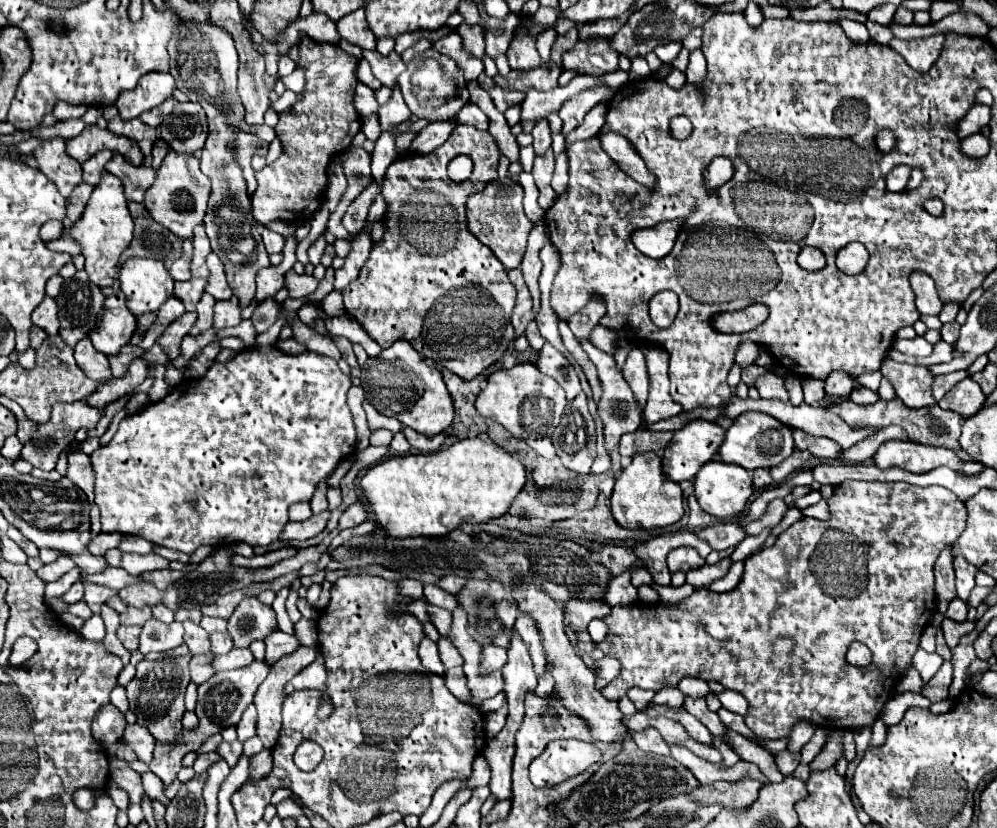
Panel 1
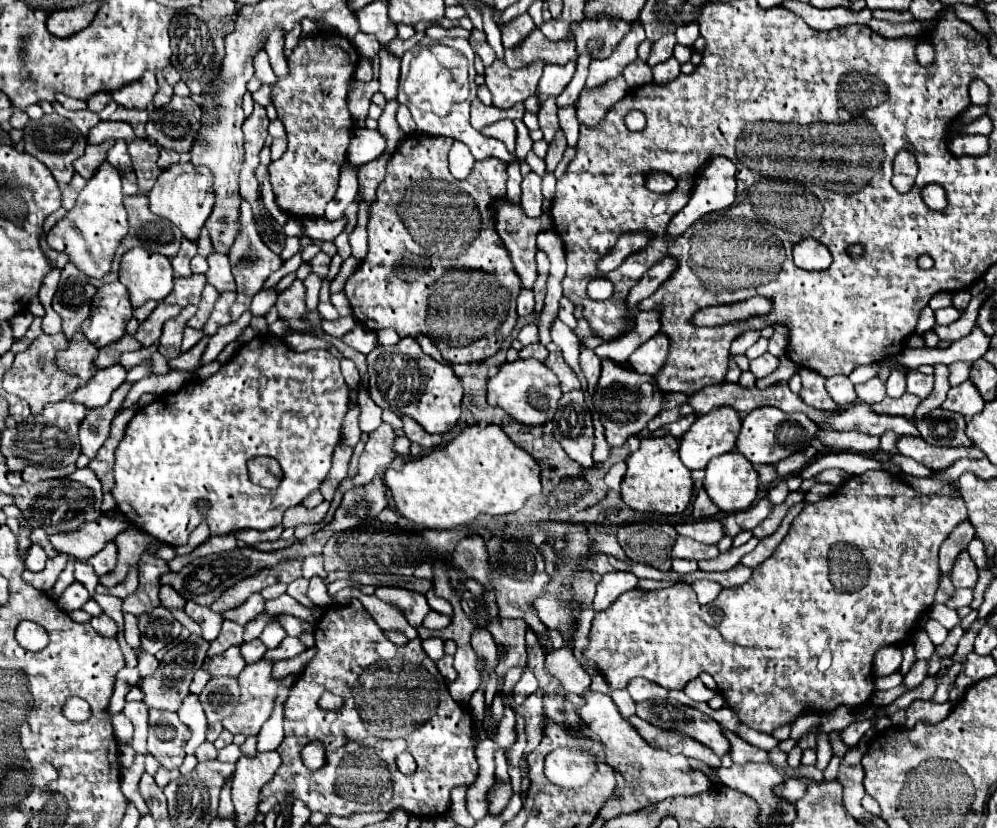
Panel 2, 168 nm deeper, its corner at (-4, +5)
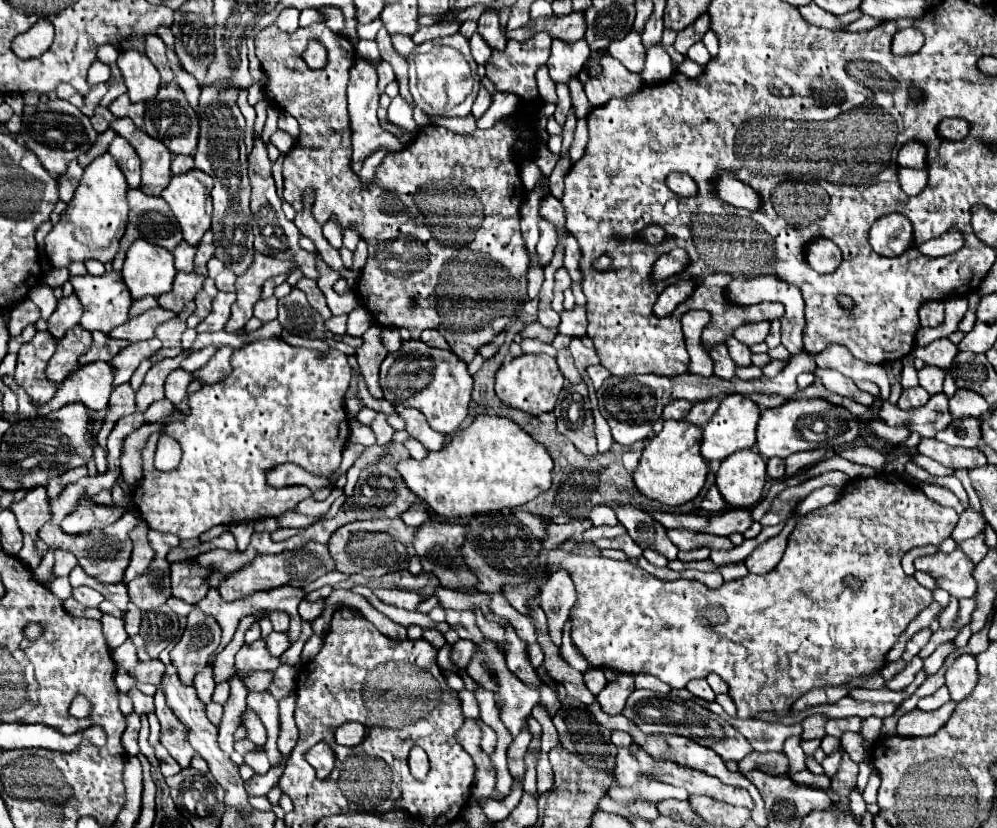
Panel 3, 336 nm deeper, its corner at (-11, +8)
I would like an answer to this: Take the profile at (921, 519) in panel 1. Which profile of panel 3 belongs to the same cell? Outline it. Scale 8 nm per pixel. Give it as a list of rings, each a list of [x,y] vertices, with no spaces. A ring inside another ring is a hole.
[[[882,473],[880,477],[872,477],[872,479],[854,479],[850,481],[840,499],[830,503],[828,507],[810,511],[808,515],[800,517],[800,521],[796,523],[794,531],[788,537],[788,547],[786,553],[782,557],[782,561],[778,563],[778,567],[770,573],[764,575],[746,575],[742,579],[736,581],[726,581],[720,589],[710,589],[700,581],[688,581],[688,579],[676,579],[676,581],[662,581],[658,577],[652,577],[648,571],[640,569],[638,565],[630,563],[630,561],[614,561],[614,559],[606,559],[606,557],[580,557],[580,555],[568,555],[562,563],[556,563],[554,567],[546,567],[546,573],[550,575],[556,569],[564,569],[570,573],[578,599],[570,611],[570,619],[572,619],[572,629],[570,629],[570,637],[572,637],[572,645],[578,649],[578,653],[588,661],[590,667],[610,667],[614,671],[620,673],[650,673],[654,677],[658,677],[660,681],[668,683],[670,687],[686,687],[688,681],[692,679],[702,679],[708,677],[710,673],[720,675],[728,685],[730,685],[730,697],[734,699],[736,707],[738,707],[738,717],[740,719],[750,719],[760,711],[774,711],[778,715],[784,715],[790,711],[792,703],[802,697],[806,691],[810,691],[812,687],[826,687],[826,685],[844,685],[848,683],[852,677],[862,677],[862,675],[870,675],[874,669],[882,669],[884,661],[886,661],[886,653],[892,649],[892,645],[898,641],[900,633],[908,627],[908,623],[924,609],[932,603],[932,591],[922,587],[914,577],[908,577],[902,567],[900,567],[900,559],[904,557],[906,551],[914,549],[914,547],[922,547],[922,545],[940,545],[946,537],[952,535],[952,529],[958,523],[958,513],[950,507],[942,507],[940,503],[928,499],[920,489],[910,487],[912,483],[906,481],[904,477],[898,477],[894,473]],[[848,575],[852,575],[852,579],[856,579],[856,583],[844,583],[844,579],[848,579]]]

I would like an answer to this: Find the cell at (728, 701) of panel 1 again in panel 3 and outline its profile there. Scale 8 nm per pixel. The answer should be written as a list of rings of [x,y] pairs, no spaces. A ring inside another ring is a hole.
[[[694,679],[694,681],[690,681],[688,685],[686,685],[686,689],[692,693],[692,695],[696,695],[696,697],[700,697],[700,699],[704,699],[704,701],[714,701],[714,691],[710,689],[710,685],[706,683],[706,679]]]

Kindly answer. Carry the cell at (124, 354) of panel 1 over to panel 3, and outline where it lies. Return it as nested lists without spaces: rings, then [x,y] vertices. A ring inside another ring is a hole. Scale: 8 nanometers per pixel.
[[[90,331],[90,335],[92,335],[92,347],[84,355],[80,355],[80,365],[92,363],[92,361],[110,361],[120,349],[128,345],[126,341],[110,339],[100,331]]]

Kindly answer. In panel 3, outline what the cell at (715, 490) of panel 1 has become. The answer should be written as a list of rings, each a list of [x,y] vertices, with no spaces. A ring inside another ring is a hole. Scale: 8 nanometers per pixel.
[[[744,449],[726,457],[716,473],[716,485],[732,507],[754,507],[766,483],[766,461],[760,453]]]

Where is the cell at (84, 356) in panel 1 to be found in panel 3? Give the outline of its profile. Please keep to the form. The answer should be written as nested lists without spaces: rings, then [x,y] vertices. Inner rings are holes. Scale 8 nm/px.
[[[80,325],[70,327],[66,331],[66,335],[58,341],[56,353],[52,355],[52,359],[48,361],[46,367],[46,375],[48,379],[52,379],[54,383],[64,381],[64,377],[72,371],[76,371],[80,367],[78,357],[88,351],[88,345],[92,343],[92,337],[86,329],[82,329]]]

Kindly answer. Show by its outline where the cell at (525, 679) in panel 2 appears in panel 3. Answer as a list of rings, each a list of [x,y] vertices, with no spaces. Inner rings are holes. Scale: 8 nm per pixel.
[[[484,637],[484,643],[476,645],[476,653],[470,659],[470,663],[466,665],[466,673],[478,681],[478,685],[482,685],[484,689],[492,691],[494,697],[500,701],[500,721],[506,725],[506,729],[510,729],[510,733],[516,737],[524,725],[524,721],[530,717],[530,711],[534,709],[534,705],[538,703],[538,691],[530,689],[528,685],[520,683],[520,679],[516,679],[508,669],[506,663],[502,661],[502,651],[498,649],[498,645]]]

